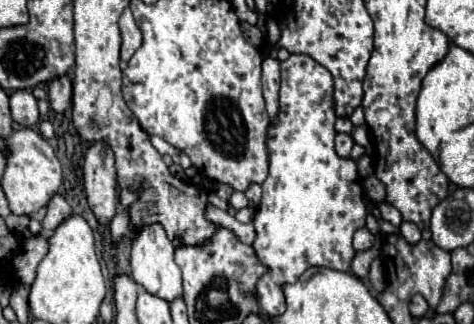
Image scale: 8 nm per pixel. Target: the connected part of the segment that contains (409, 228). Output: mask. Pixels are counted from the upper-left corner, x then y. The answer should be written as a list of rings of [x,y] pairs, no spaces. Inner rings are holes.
[[[403,221],[401,225],[399,225],[399,231],[403,233],[403,237],[405,237],[405,241],[407,243],[417,243],[419,239],[421,239],[421,231],[419,231],[419,227],[415,225],[415,223],[407,223],[407,221]]]

